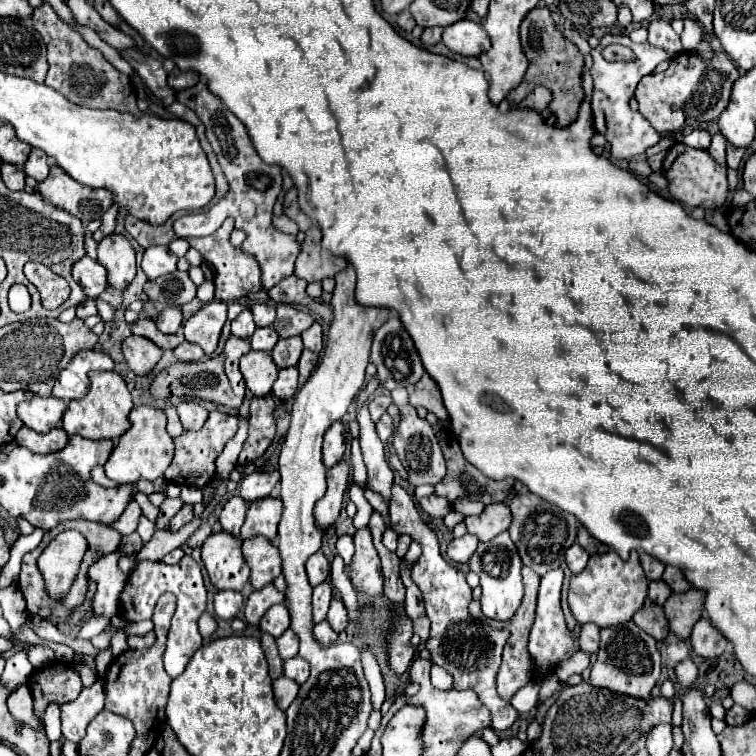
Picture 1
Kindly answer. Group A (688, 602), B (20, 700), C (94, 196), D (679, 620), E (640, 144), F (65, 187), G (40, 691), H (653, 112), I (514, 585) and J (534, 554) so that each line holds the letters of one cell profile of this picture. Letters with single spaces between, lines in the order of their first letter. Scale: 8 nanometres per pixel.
A D
B
C F
E
G
H
I
J

